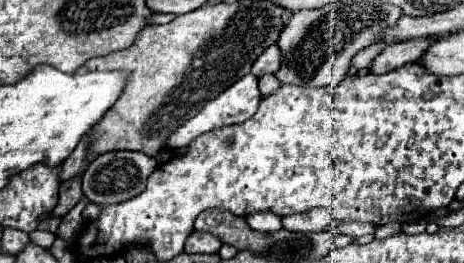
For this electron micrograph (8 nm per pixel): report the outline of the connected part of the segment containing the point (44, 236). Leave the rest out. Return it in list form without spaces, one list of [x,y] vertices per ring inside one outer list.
[[[36,229],[36,231],[32,231],[32,233],[30,233],[30,239],[32,239],[32,243],[34,243],[34,245],[50,247],[50,245],[54,243],[54,239],[56,239],[56,237],[54,237],[52,233],[48,233],[48,231],[38,231],[38,229]]]

